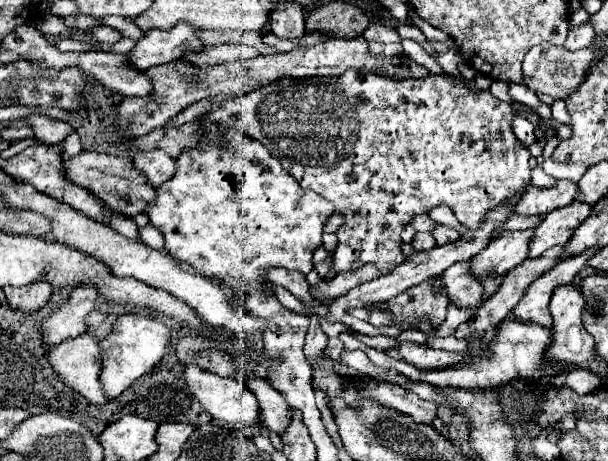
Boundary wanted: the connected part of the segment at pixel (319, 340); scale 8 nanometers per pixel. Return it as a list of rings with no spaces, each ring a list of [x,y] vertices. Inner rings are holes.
[[[312,315],[310,317],[310,325],[305,336],[305,345],[303,352],[307,355],[307,361],[311,366],[315,365],[317,361],[323,358],[323,350],[327,345],[327,337],[321,330],[319,324],[319,317]]]

